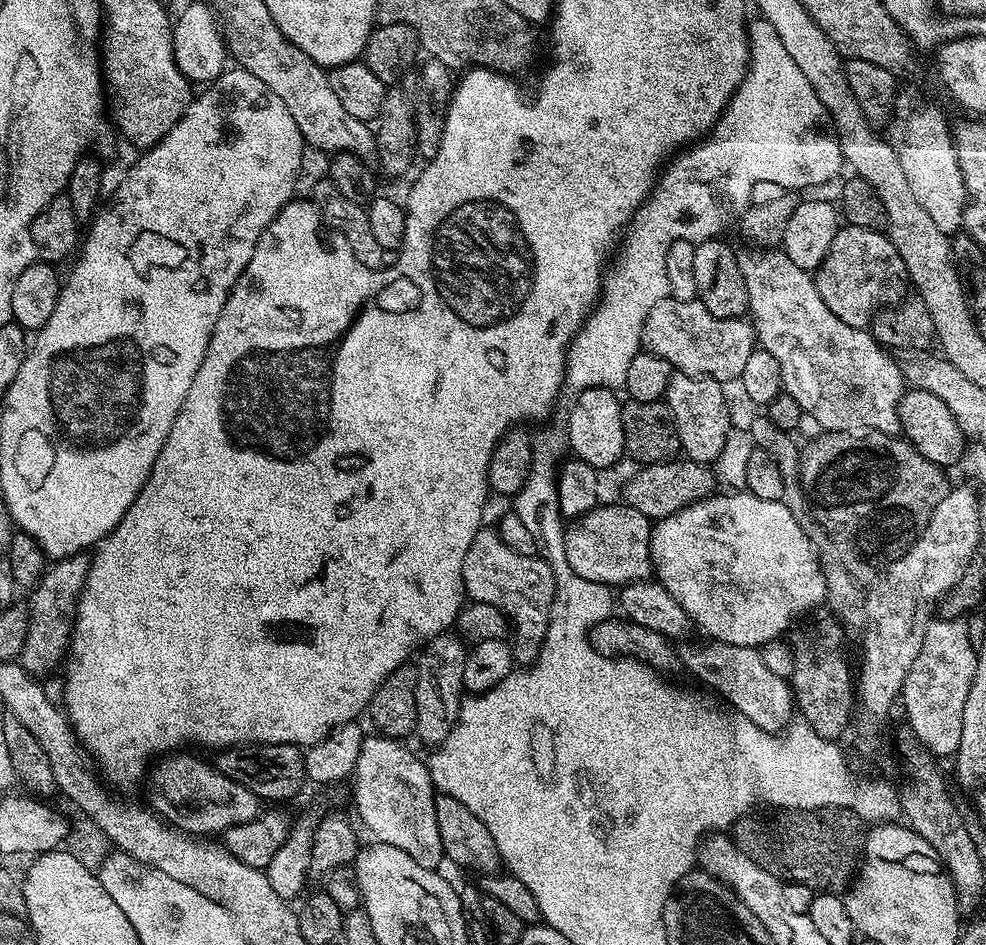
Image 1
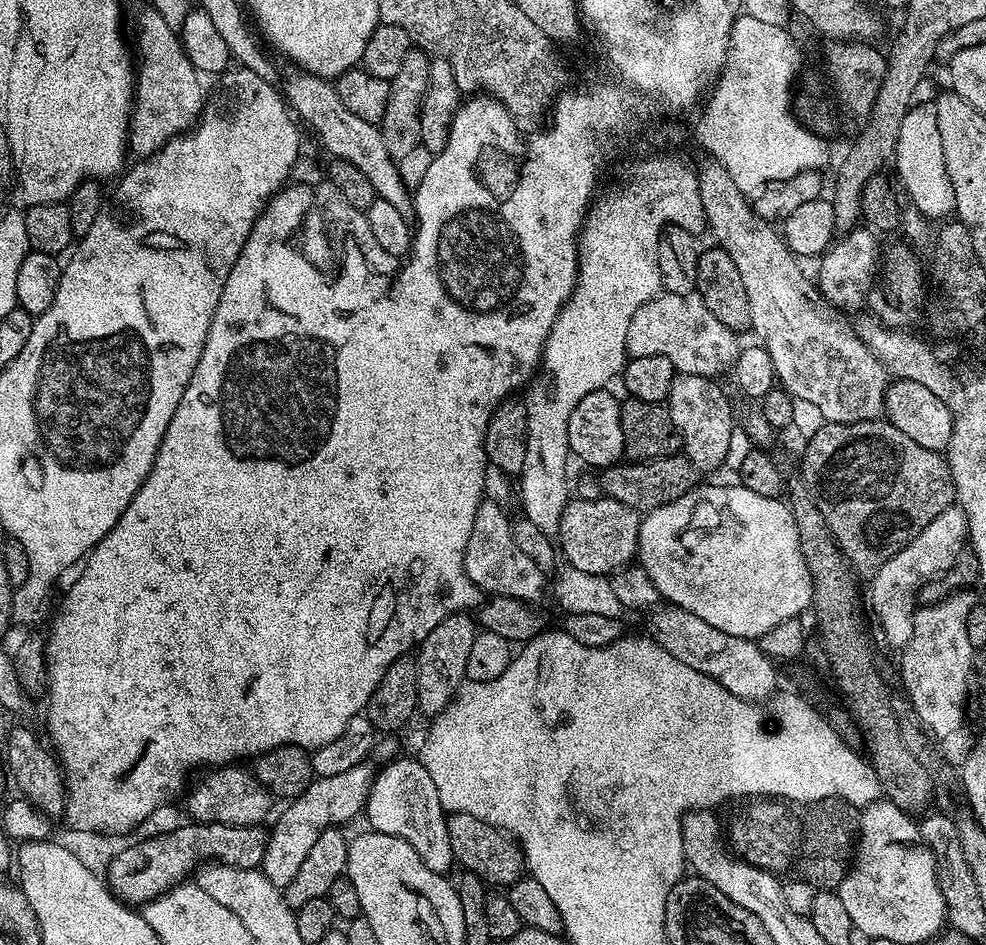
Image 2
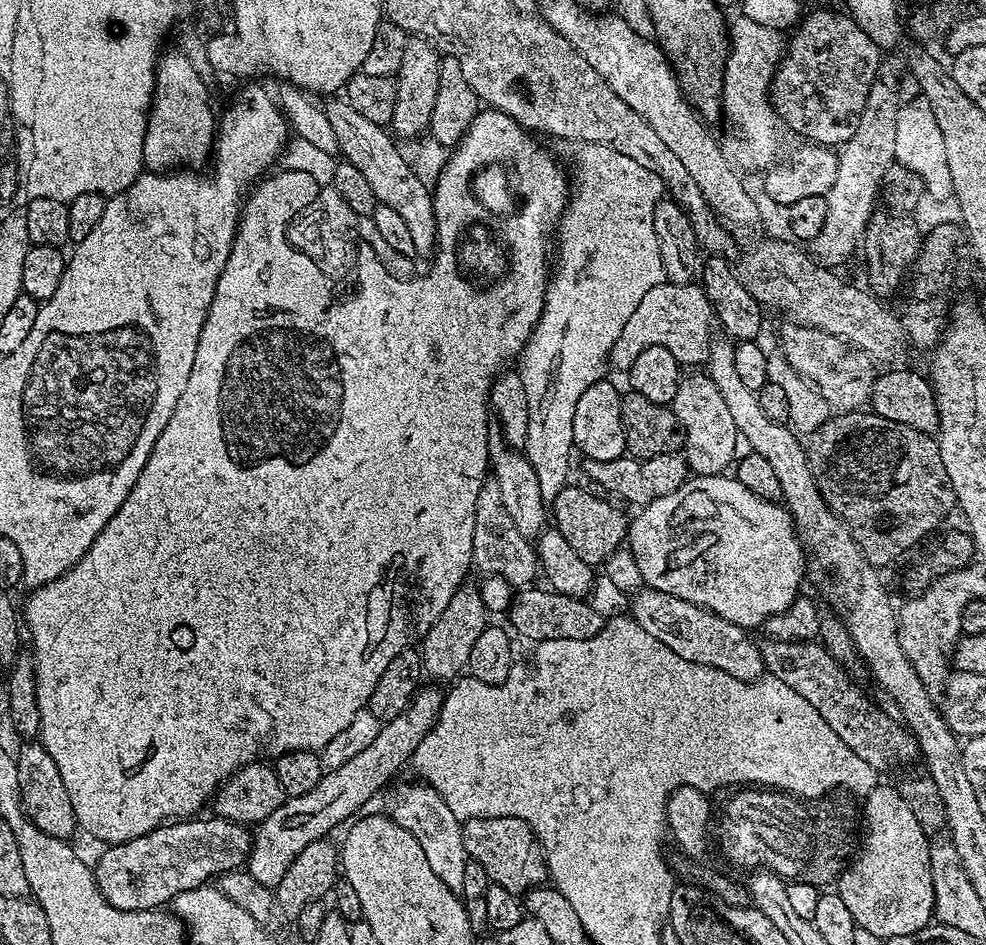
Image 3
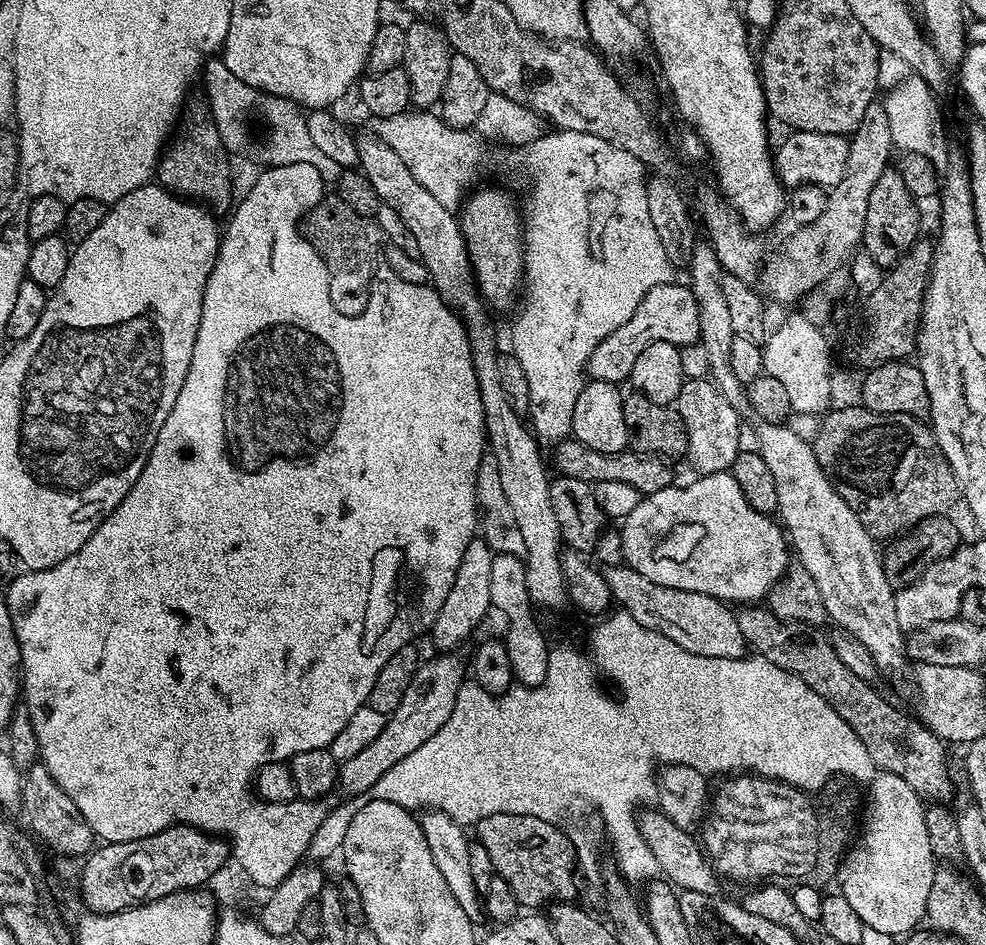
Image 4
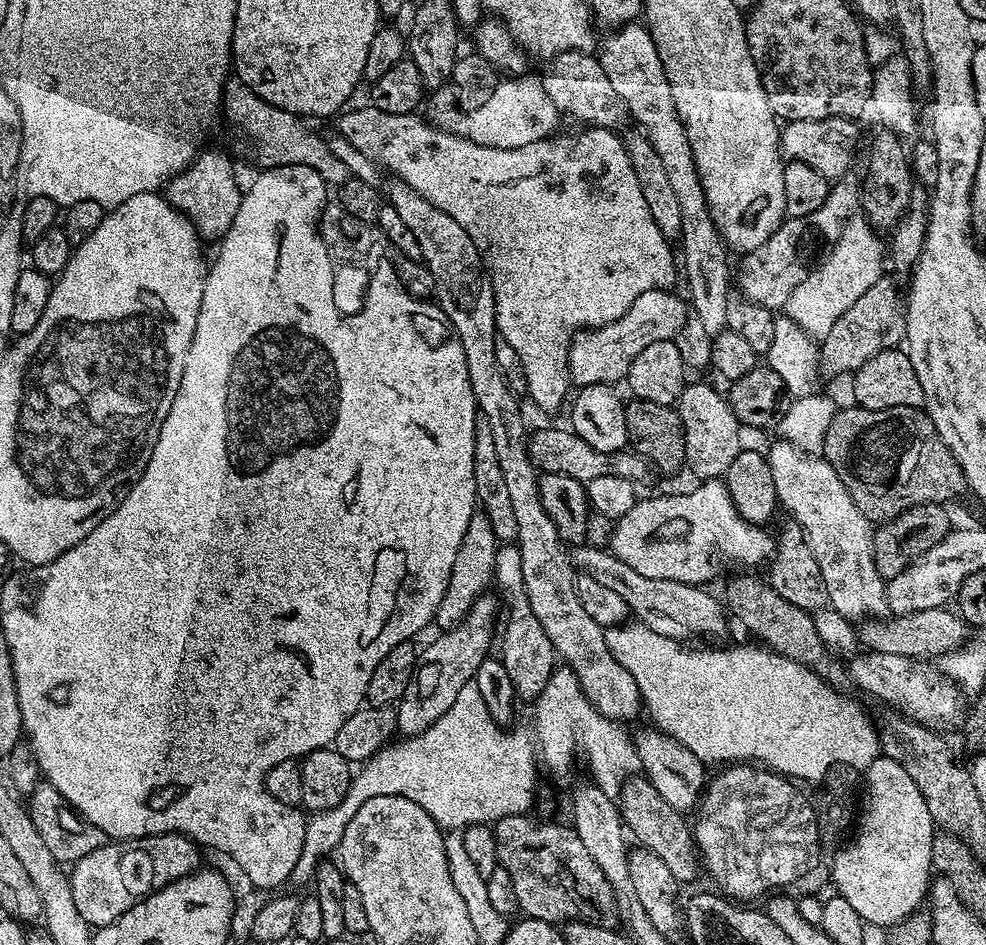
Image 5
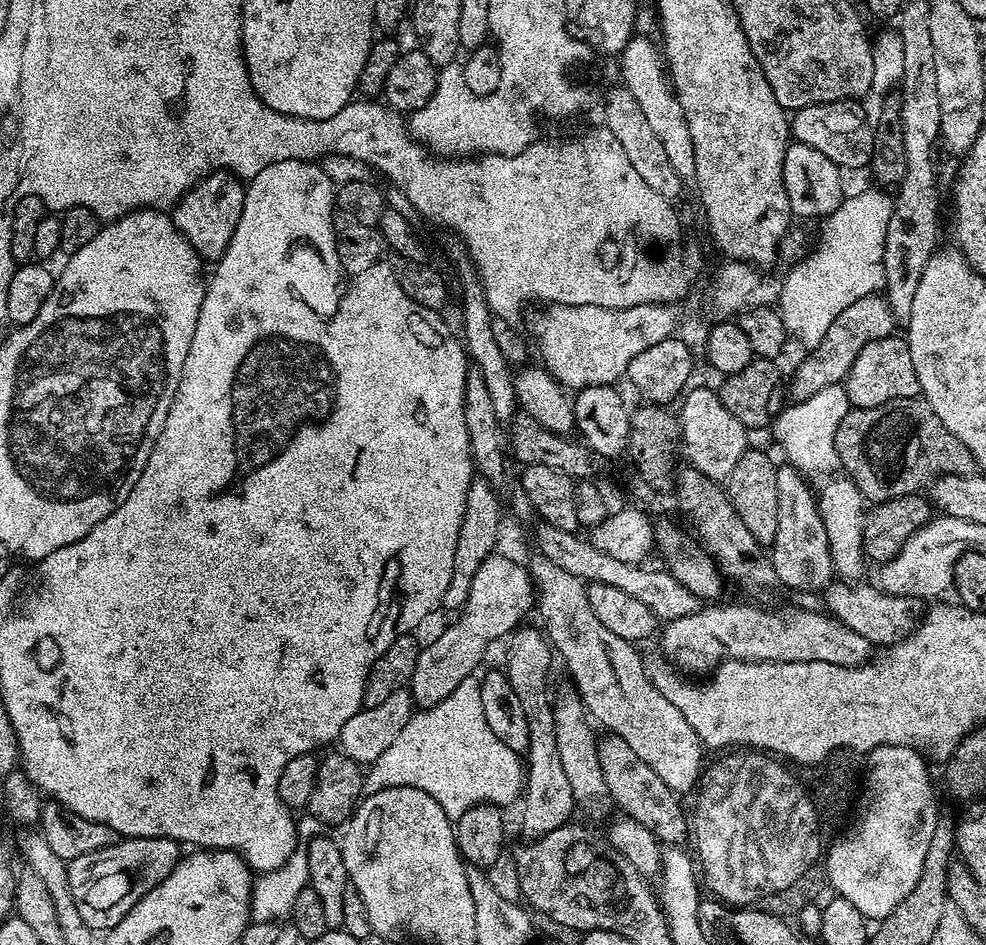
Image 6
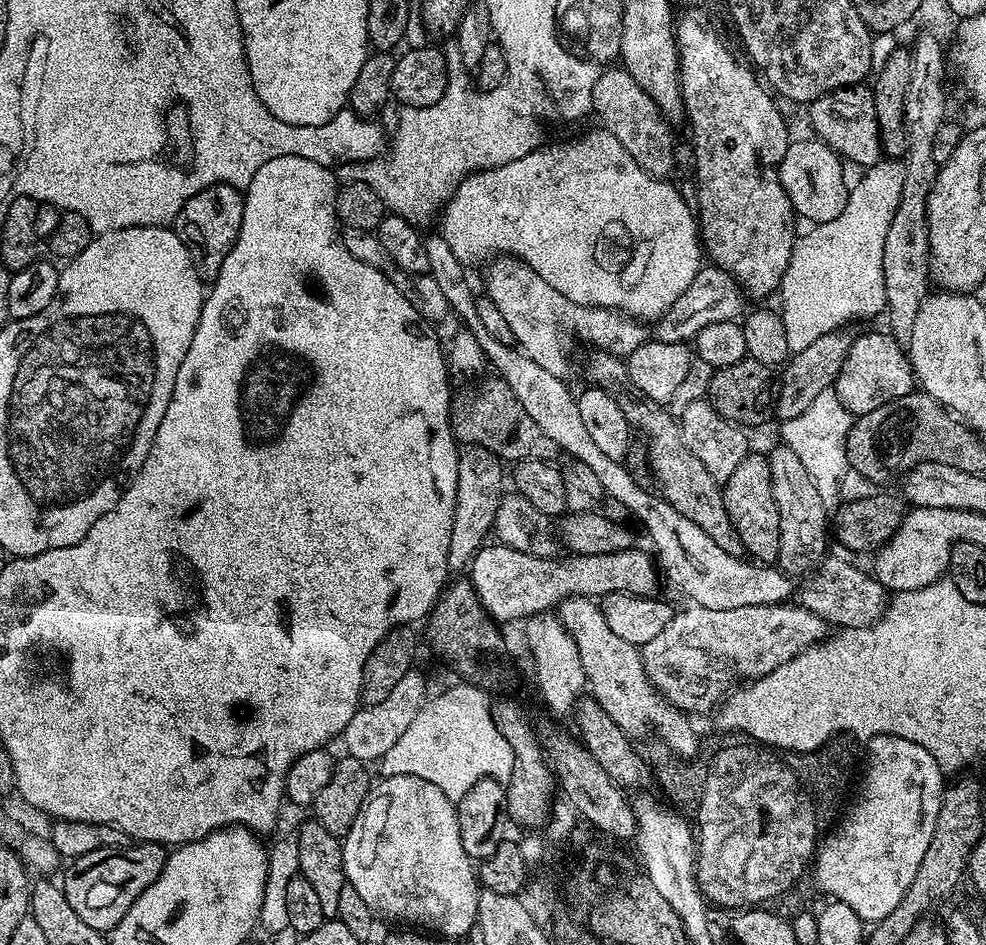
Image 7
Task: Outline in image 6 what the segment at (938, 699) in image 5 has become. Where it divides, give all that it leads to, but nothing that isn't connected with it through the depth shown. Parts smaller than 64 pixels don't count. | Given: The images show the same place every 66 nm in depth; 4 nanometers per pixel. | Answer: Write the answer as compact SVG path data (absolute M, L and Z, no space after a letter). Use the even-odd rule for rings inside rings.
M713 603L713 608L697 607L695 612L686 614L686 618L670 620L663 625L658 641L664 651L663 659L673 669L681 673L708 674L723 660L745 660L755 664L822 660L847 668L858 668L873 659L874 645L831 615L822 616L818 612L807 612L804 608L767 612L752 604L722 603Z

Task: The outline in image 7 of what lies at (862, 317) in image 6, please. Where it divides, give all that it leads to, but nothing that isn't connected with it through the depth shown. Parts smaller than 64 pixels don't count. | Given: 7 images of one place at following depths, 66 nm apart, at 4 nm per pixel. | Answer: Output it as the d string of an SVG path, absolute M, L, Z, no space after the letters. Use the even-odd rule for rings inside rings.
M839 330L824 334L801 352L789 355L782 371L778 376L778 391L775 393L774 414L780 422L796 420L802 414L813 411L816 399L824 391L831 389L838 378L838 370L842 370L842 362L846 362L848 348L852 345L853 337L847 336L847 331Z

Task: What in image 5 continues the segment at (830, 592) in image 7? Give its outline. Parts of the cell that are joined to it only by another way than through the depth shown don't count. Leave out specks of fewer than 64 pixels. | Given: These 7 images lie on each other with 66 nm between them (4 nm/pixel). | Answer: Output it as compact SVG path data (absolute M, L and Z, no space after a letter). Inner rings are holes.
M947 607L931 608L921 612L911 612L905 616L893 615L891 618L880 618L875 622L864 622L859 625L859 639L871 651L911 656L913 658L938 658L947 652L953 652L965 643L966 625L955 611L948 612Z

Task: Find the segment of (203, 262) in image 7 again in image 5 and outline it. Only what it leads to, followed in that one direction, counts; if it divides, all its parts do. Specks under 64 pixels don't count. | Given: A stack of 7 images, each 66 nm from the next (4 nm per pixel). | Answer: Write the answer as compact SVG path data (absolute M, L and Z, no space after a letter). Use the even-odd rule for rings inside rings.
M201 151L192 165L171 177L166 185L166 198L205 241L222 238L226 230L230 230L230 222L234 222L234 214L238 214L241 195L242 184L236 181L236 168L224 152Z

